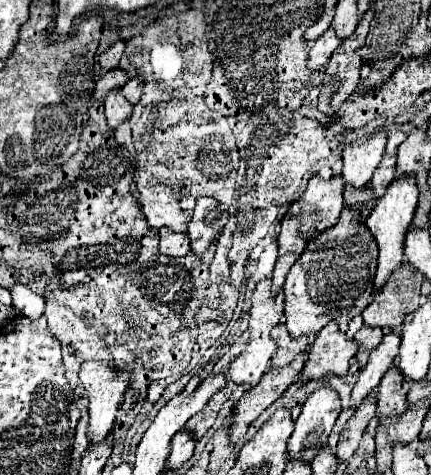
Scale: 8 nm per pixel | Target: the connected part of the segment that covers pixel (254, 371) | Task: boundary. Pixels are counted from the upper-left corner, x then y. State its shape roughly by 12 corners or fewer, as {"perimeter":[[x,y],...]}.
{"perimeter":[[272,275],[252,295],[250,341],[228,365],[236,385],[260,383],[272,367],[270,331],[284,313],[270,291]]}

